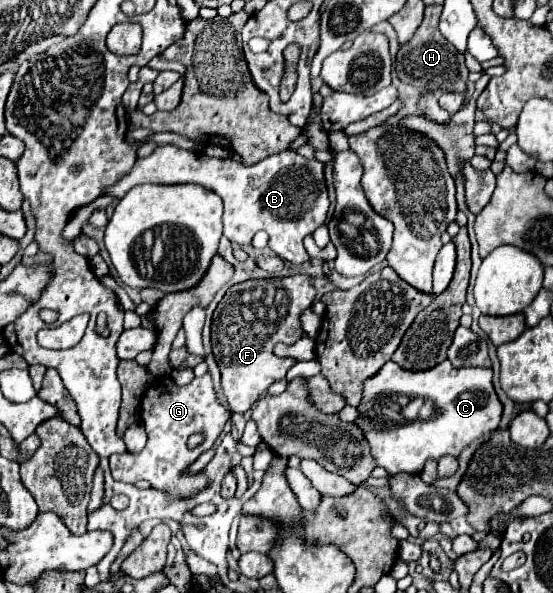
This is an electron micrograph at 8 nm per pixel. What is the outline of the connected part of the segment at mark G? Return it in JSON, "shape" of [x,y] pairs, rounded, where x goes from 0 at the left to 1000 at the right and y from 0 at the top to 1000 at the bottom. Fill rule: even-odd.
{"shape":[[[371,631],[367,637],[353,637],[342,651],[324,654],[313,648],[307,636],[282,637],[277,651],[259,664],[255,675],[255,712],[266,725],[266,752],[251,766],[204,766],[197,769],[201,803],[215,813],[248,813],[269,809],[277,823],[309,830],[313,836],[345,836],[356,826],[374,820],[374,806],[345,799],[327,803],[327,796],[360,772],[371,759],[385,752],[392,735],[400,732],[407,712],[418,705],[418,695],[392,678],[382,634]],[[345,732],[367,732],[367,745],[356,755],[342,755],[338,742]]]}

